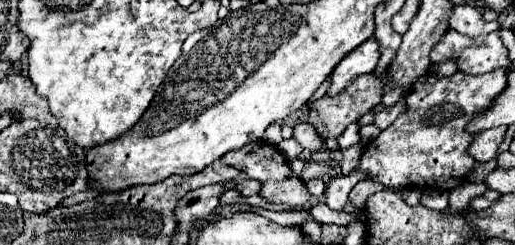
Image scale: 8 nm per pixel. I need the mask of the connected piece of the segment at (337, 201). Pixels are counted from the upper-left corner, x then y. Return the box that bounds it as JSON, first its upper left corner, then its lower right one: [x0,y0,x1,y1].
[325,171,367,209]

